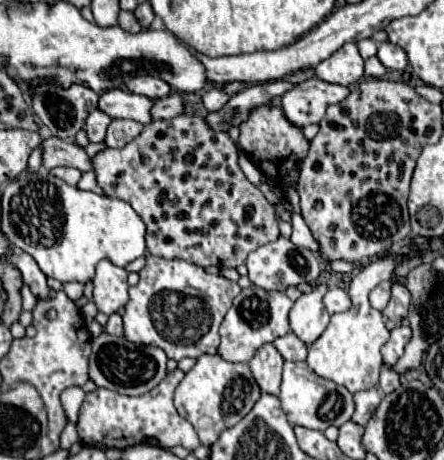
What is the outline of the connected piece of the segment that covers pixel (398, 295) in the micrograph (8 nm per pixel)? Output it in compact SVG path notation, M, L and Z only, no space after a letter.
M393 283L391 301L389 301L389 305L383 309L383 315L389 317L389 319L395 321L395 323L401 323L401 321L407 317L409 301L411 301L409 291L407 291L401 283Z

